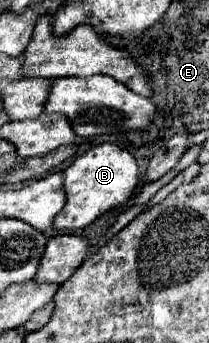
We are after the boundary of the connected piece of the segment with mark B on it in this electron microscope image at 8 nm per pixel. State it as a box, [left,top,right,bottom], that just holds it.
[55,144,139,230]

